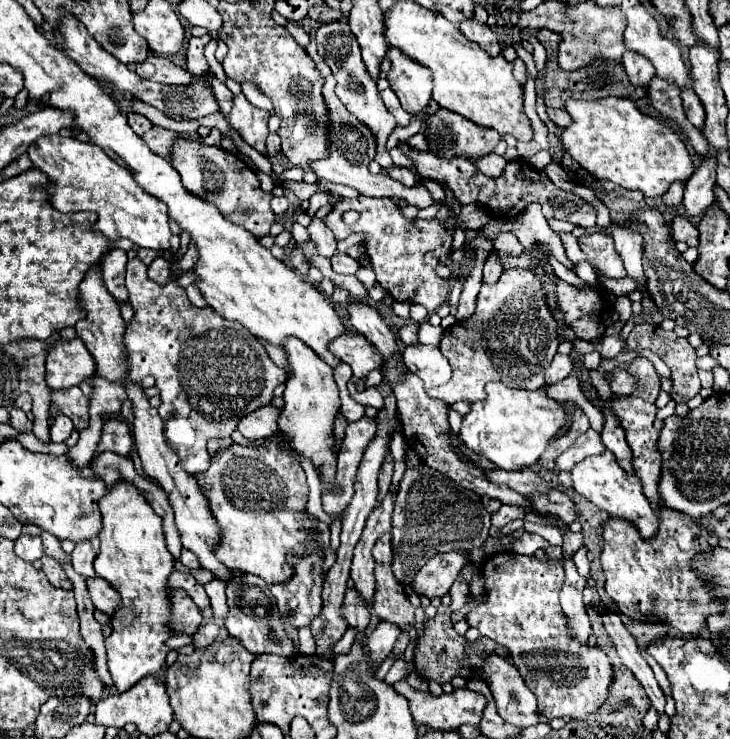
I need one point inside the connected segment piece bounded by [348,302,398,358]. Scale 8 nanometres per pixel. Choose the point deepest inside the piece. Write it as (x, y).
(367, 320)

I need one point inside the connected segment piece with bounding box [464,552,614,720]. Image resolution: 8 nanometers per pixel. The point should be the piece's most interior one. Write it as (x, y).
(522, 612)

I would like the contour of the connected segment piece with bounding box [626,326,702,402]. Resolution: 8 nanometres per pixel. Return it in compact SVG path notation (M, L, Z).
M636 326L634 332L628 336L626 348L630 352L638 352L638 350L650 350L658 356L662 356L662 360L668 364L670 372L672 372L672 390L670 390L670 398L674 402L688 402L690 398L694 398L700 392L700 380L696 374L696 350L688 344L686 338L676 336L672 330L662 330L658 326L648 326L646 330L640 330L644 326Z

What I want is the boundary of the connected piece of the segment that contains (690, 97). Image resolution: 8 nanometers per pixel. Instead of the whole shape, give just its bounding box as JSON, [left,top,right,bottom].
[680,88,706,128]

